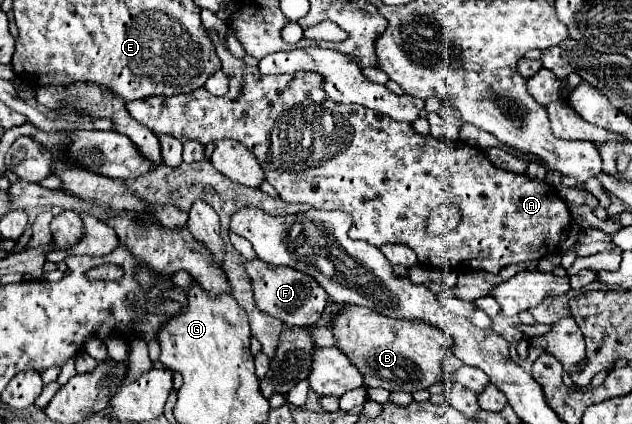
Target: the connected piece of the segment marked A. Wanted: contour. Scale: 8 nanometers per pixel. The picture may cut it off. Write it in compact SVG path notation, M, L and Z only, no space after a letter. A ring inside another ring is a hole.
M207 31L207 33L215 41L217 55L219 55L222 64L221 69L227 71L229 77L231 77L229 93L225 97L215 97L207 89L195 89L189 95L139 99L139 101L133 101L131 105L127 105L127 111L129 111L129 115L135 121L139 121L141 125L149 127L155 133L171 133L179 141L197 139L203 145L209 145L211 141L223 139L223 137L235 139L235 141L243 143L257 157L257 161L259 161L259 165L261 165L261 169L265 173L265 179L277 189L277 193L279 193L279 197L283 201L289 201L289 203L311 203L315 209L339 209L339 211L351 215L351 219L353 219L351 239L361 239L361 241L367 241L367 243L371 243L375 247L381 247L381 245L387 245L387 243L407 245L407 247L411 247L417 253L419 263L425 265L425 267L431 267L431 269L447 269L449 267L449 261L457 261L457 263L461 263L467 269L485 269L489 273L499 273L499 269L505 267L505 265L523 263L523 261L537 261L543 255L549 255L551 253L551 245L553 245L553 251L555 251L557 241L561 239L561 231L571 223L571 213L569 213L567 205L559 199L557 191L553 187L549 187L547 183L533 181L527 175L517 175L517 173L509 173L509 171L503 171L503 169L495 169L495 165L489 163L489 159L485 157L483 149L479 149L479 147L471 147L467 143L465 145L457 145L457 147L449 147L443 139L437 139L433 135L419 135L413 129L413 125L391 121L391 117L383 117L383 113L375 113L371 109L363 109L363 105L339 105L339 103L331 101L323 93L323 75L319 75L315 71L297 71L297 73L291 73L291 75L275 75L275 77L263 75L259 71L259 67L249 67L249 65L243 63L243 59L237 59L233 53L229 53L229 47L221 41L221 37L217 35L217 31ZM447 201L455 203L457 209L461 211L461 221L459 221L457 229L451 231L451 233L447 233L447 235L427 233L427 219L429 219L431 211L433 209L439 209Z

